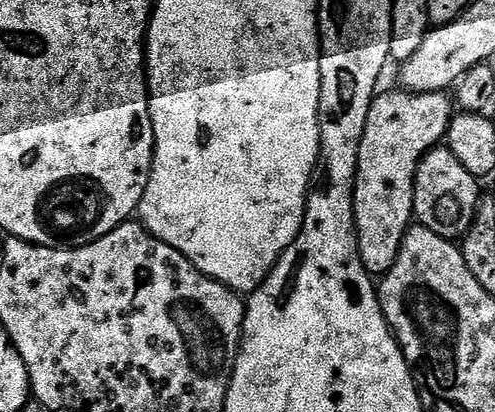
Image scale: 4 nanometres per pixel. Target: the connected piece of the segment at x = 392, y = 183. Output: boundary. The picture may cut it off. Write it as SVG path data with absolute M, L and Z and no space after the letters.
M404 88L396 89L389 90L386 94L378 93L373 99L367 116L367 128L359 144L359 164L353 189L359 252L363 264L374 276L384 276L395 264L405 234L415 218L413 193L415 192L415 176L421 159L430 150L442 145L443 139L448 135L449 125L455 117L455 102L448 93L414 94Z

